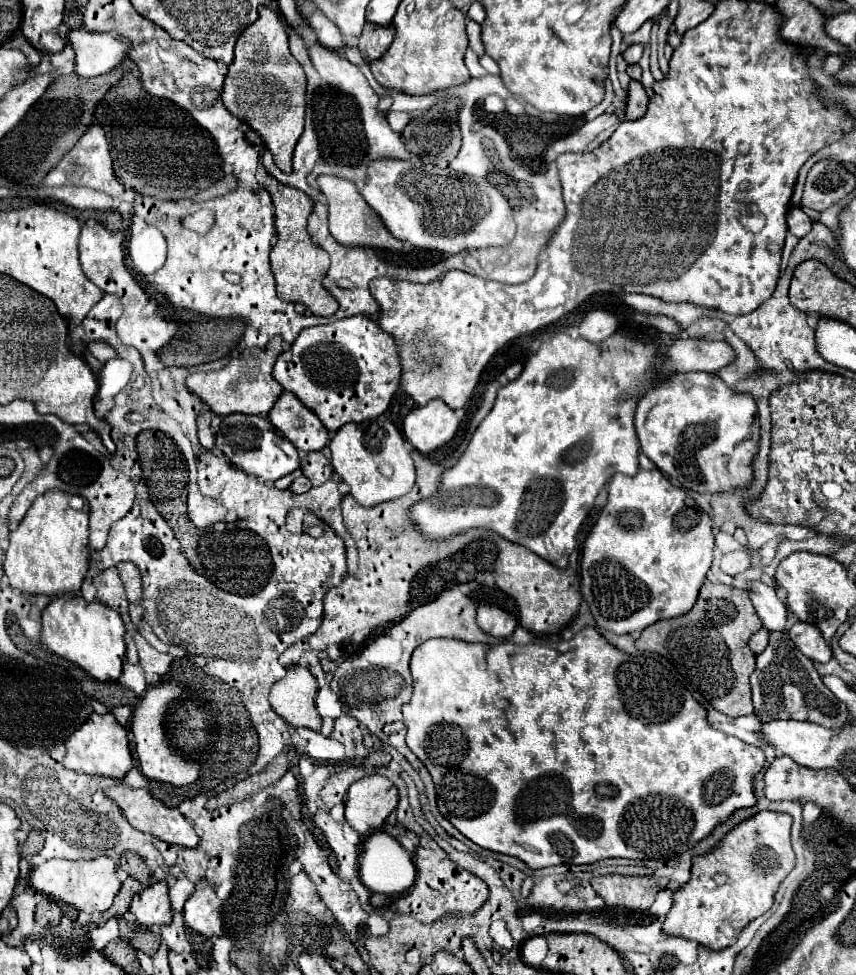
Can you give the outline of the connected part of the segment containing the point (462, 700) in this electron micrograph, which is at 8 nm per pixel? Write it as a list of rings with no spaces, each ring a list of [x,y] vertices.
[[[583,627],[573,635],[573,639],[539,641],[539,645],[533,641],[527,645],[503,641],[493,647],[485,647],[483,643],[461,643],[457,639],[437,637],[421,643],[413,651],[409,669],[413,675],[413,697],[407,711],[407,747],[429,769],[437,789],[439,811],[473,843],[495,853],[513,855],[525,861],[531,869],[561,863],[595,863],[607,857],[671,859],[705,839],[735,809],[753,807],[757,801],[755,777],[765,765],[763,749],[711,729],[705,707],[679,685],[665,665],[653,657],[627,655],[611,645],[595,627]]]

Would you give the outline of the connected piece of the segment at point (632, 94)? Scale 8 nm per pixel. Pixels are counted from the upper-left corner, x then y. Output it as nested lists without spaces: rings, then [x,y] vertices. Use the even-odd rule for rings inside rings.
[[[631,81],[627,87],[627,109],[625,109],[625,119],[637,119],[643,117],[647,111],[647,95],[645,89],[639,81]]]

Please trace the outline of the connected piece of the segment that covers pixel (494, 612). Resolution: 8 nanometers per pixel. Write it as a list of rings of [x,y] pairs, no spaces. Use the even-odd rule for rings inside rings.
[[[487,603],[479,605],[477,609],[477,625],[493,637],[509,637],[515,631],[517,621],[511,613],[503,611],[501,607]]]

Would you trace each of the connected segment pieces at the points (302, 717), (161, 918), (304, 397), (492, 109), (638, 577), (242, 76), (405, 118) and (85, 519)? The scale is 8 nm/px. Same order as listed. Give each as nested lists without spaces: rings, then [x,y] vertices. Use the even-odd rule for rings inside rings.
[[[301,665],[287,667],[287,675],[271,687],[271,707],[293,727],[309,727],[317,731],[321,727],[321,717],[315,707],[317,679],[311,671]]]
[[[157,881],[137,893],[129,911],[135,915],[137,923],[141,925],[167,925],[171,921],[171,901],[167,881]]]
[[[351,315],[349,319],[339,319],[339,321],[327,323],[327,325],[307,327],[305,331],[301,331],[299,337],[295,339],[295,343],[293,343],[287,351],[283,351],[283,353],[277,357],[277,363],[275,363],[275,367],[273,367],[273,377],[277,379],[277,383],[281,383],[281,387],[283,387],[285,391],[291,391],[303,405],[307,405],[307,407],[321,419],[321,423],[323,423],[329,431],[337,431],[337,429],[343,427],[345,423],[361,423],[361,421],[365,421],[365,419],[377,417],[377,415],[381,415],[381,413],[389,407],[389,403],[391,403],[391,399],[393,399],[393,395],[395,395],[395,391],[399,389],[399,383],[401,383],[401,361],[399,361],[397,345],[395,345],[395,341],[393,341],[393,337],[391,337],[389,333],[381,331],[379,325],[377,325],[371,317],[367,317],[367,315]]]
[[[489,95],[489,97],[485,99],[485,111],[487,111],[487,113],[501,113],[503,109],[505,109],[505,101],[503,101],[501,97]]]
[[[657,469],[639,471],[635,477],[617,473],[609,481],[607,491],[609,501],[585,539],[581,555],[581,593],[597,625],[623,635],[643,631],[661,619],[685,615],[695,605],[713,561],[715,535],[711,517],[695,505],[685,489],[671,485]]]
[[[259,7],[259,19],[245,29],[245,33],[239,35],[235,43],[235,59],[229,65],[229,73],[223,83],[223,103],[229,113],[233,113],[241,123],[249,125],[253,131],[257,131],[267,149],[273,153],[275,165],[283,171],[291,171],[291,159],[293,159],[293,149],[303,133],[303,117],[305,117],[305,73],[297,59],[289,53],[289,43],[287,43],[287,33],[283,23],[279,21],[279,15],[271,11],[269,7]]]
[[[389,111],[389,113],[387,113],[387,121],[389,121],[391,129],[399,133],[399,131],[403,131],[403,127],[409,123],[409,115],[403,113],[403,111]]]
[[[53,489],[53,491],[47,491],[45,495],[41,495],[41,497],[37,497],[35,501],[33,501],[33,505],[31,505],[31,509],[27,511],[27,515],[23,517],[23,521],[21,521],[21,525],[9,535],[9,547],[7,547],[7,551],[5,551],[5,575],[9,577],[9,585],[11,587],[15,587],[15,589],[19,589],[23,595],[75,595],[77,591],[79,591],[79,587],[81,587],[81,583],[83,583],[83,579],[85,579],[85,575],[87,575],[87,569],[89,569],[89,553],[87,553],[87,539],[89,539],[89,507],[87,507],[87,503],[85,503],[85,507],[81,509],[81,511],[75,511],[75,509],[71,509],[71,505],[69,505],[69,499],[71,499],[71,495],[69,493],[65,493],[65,491],[57,491],[57,489]]]

